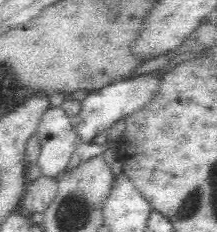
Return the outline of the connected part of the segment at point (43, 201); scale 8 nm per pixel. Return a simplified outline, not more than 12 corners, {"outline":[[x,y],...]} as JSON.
{"outline":[[28,180],[19,204],[28,215],[43,213],[57,194],[58,181]]}

